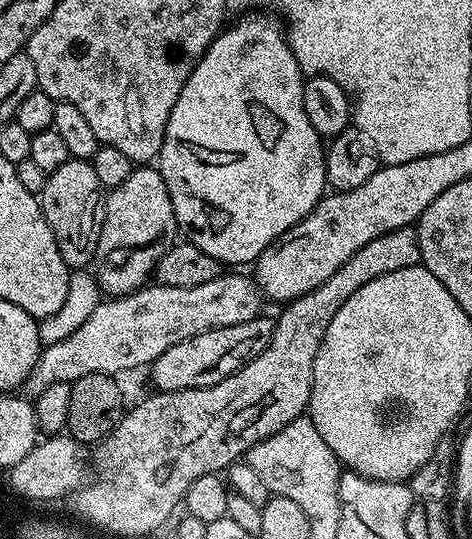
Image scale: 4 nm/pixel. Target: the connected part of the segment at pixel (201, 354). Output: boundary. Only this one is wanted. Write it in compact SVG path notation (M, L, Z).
M259 315L250 321L236 323L232 327L209 329L192 339L184 339L184 343L176 343L164 351L154 364L149 366L148 373L154 380L155 390L167 393L181 389L199 389L220 383L220 379L228 379L240 367L254 361L268 343L274 338L275 318Z

